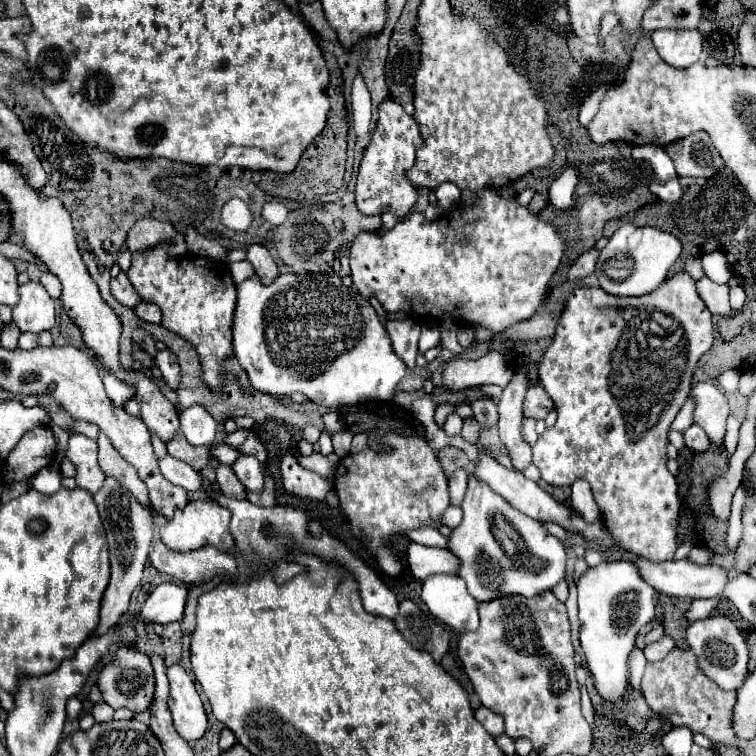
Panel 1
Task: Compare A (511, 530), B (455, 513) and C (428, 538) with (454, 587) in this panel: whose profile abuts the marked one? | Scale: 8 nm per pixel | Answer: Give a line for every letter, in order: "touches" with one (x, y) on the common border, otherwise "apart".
A: touches (467, 588)
B: apart
C: apart

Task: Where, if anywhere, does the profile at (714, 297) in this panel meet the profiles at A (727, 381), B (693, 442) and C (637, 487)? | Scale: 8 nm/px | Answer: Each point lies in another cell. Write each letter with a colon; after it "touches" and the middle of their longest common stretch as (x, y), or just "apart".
A: apart
B: apart
C: touches (703, 300)

